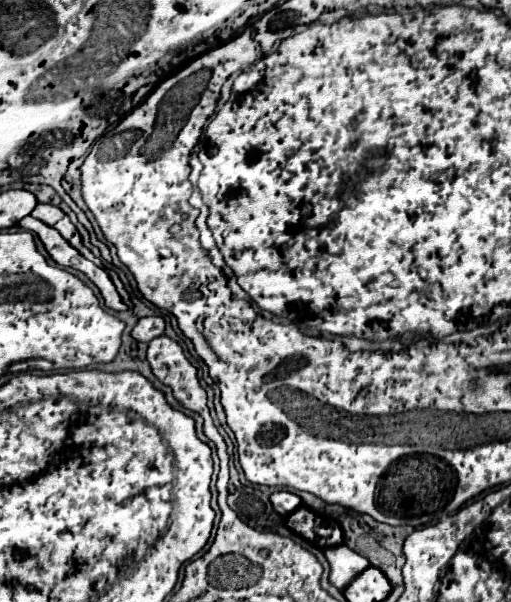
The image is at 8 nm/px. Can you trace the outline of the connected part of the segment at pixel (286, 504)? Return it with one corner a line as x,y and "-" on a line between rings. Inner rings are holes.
274,492
272,496
270,496
270,502
272,502
272,506
274,506
274,510
278,512
278,514
282,514
282,516
290,516
290,512
294,512
300,504
302,504
302,500
296,496
296,494
292,494
292,492

